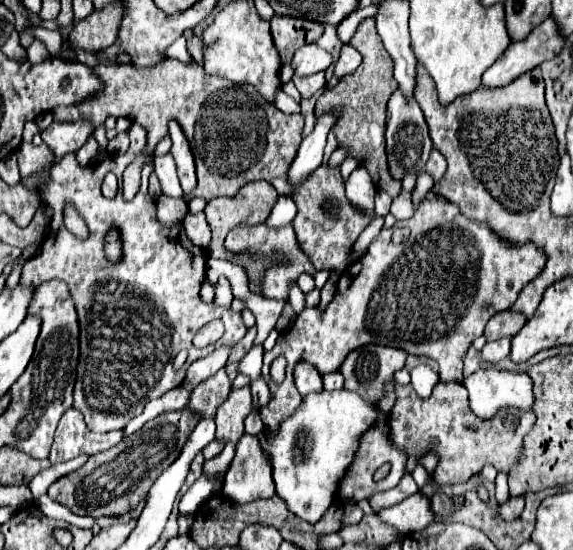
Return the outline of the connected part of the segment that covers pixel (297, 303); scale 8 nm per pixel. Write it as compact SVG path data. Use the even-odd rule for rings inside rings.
M296 281L290 283L290 289L288 289L288 303L292 305L292 309L294 309L296 313L300 313L300 311L304 309L304 293L302 293L302 289L298 287Z

